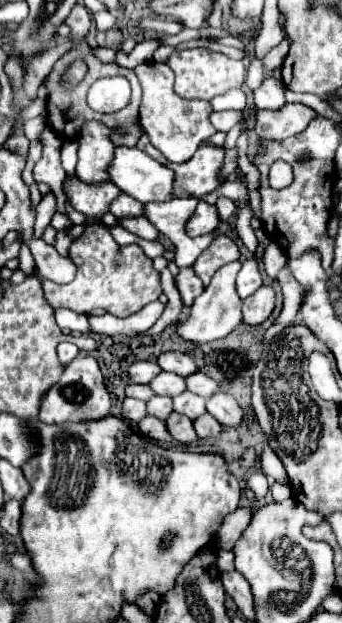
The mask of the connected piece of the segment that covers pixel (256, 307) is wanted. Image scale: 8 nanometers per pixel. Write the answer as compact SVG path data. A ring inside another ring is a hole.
M259 287L253 295L243 299L243 321L247 325L261 325L275 307L275 291L273 287Z

